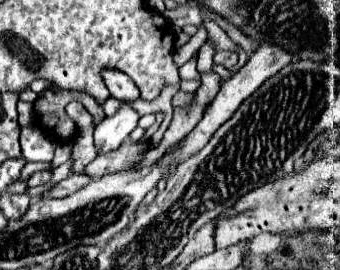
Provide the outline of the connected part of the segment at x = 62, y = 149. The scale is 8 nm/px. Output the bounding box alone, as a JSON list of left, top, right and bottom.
[49,142,71,172]

